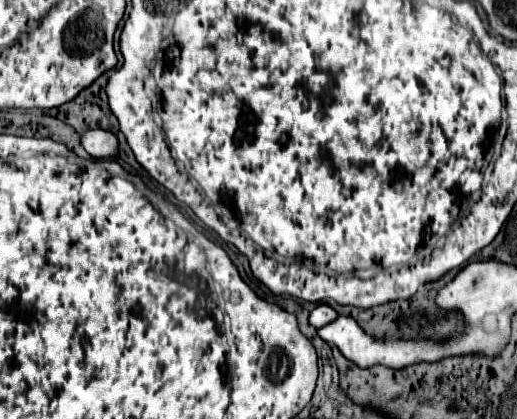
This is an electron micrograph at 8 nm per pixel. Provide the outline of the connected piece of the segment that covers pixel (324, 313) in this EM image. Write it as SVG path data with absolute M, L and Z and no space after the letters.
M320 304L320 306L316 306L316 308L310 312L310 324L312 324L314 328L322 328L324 324L332 322L336 316L338 316L338 314L336 314L334 308L330 308L330 306L326 306L326 304Z

